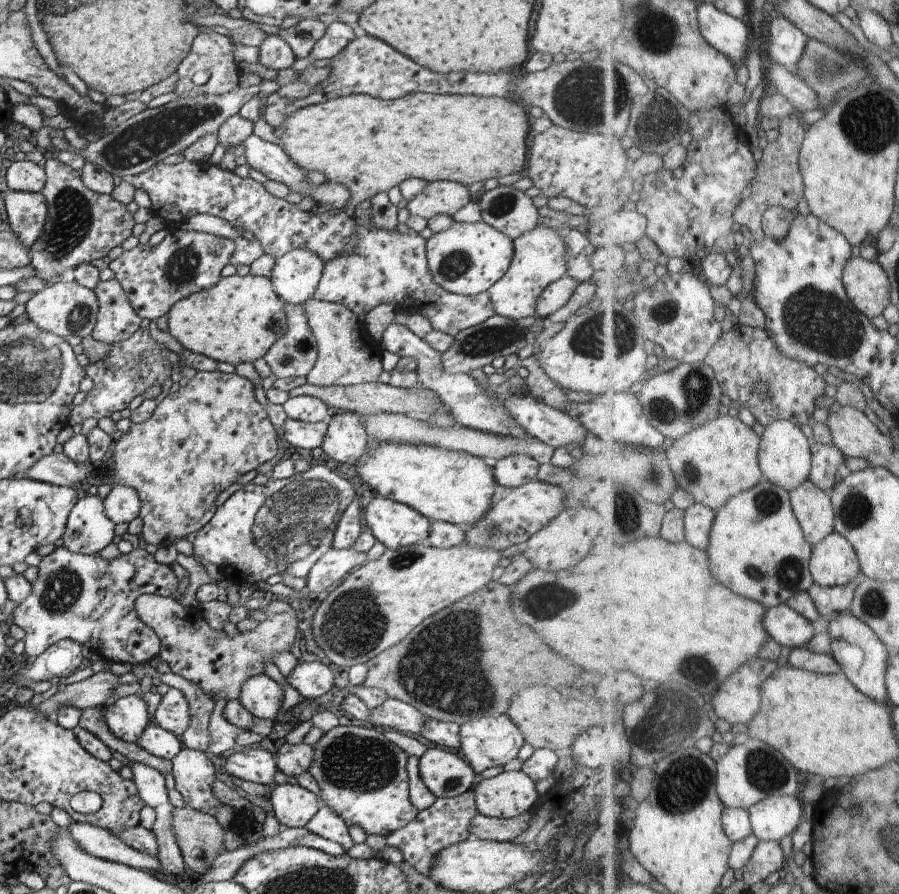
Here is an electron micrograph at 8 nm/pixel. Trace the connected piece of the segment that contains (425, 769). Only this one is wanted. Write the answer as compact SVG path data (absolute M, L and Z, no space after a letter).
M440 747L430 748L419 758L419 773L426 788L437 798L454 798L471 789L474 769L460 756Z

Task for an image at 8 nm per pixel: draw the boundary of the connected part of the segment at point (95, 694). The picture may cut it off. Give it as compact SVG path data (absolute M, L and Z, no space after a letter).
M107 669L94 673L80 682L63 686L62 692L58 691L40 703L37 711L55 721L58 709L66 705L79 708L81 711L88 707L102 709L109 694L120 684L118 677Z

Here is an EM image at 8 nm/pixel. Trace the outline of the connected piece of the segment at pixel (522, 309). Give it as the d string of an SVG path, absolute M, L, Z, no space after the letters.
M542 222L513 240L513 253L506 274L487 291L496 315L518 320L536 316L538 297L549 284L565 274L568 257L564 237L557 230L546 228Z

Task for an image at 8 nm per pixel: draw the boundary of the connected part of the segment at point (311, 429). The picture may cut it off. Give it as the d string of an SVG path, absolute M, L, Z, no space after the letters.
M287 417L282 426L284 438L292 444L292 446L304 448L304 450L314 450L314 448L322 446L327 428L327 420L309 423L306 421L294 420L290 417Z

